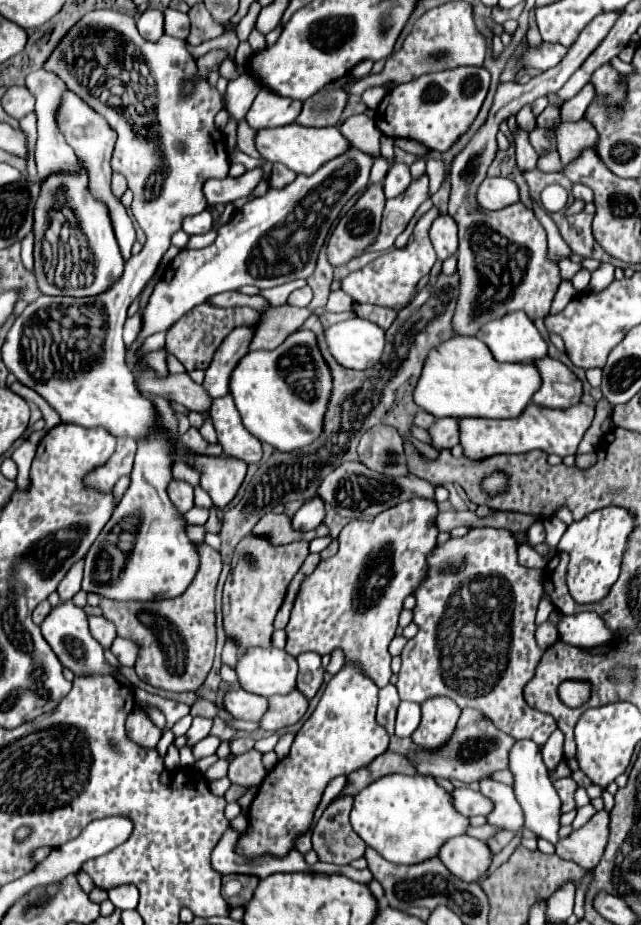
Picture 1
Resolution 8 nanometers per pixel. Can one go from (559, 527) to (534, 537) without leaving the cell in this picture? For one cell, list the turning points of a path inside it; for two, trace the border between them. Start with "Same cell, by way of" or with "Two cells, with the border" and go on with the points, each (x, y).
Two cells, with the border (543, 521), (547, 534), (545, 542)

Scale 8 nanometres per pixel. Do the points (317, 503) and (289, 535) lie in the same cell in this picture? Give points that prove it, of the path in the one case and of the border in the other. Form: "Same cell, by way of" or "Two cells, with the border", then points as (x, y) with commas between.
Two cells, with the border (290, 518), (292, 527), (295, 530), (301, 532), (315, 530), (315, 528), (318, 528), (323, 523)

